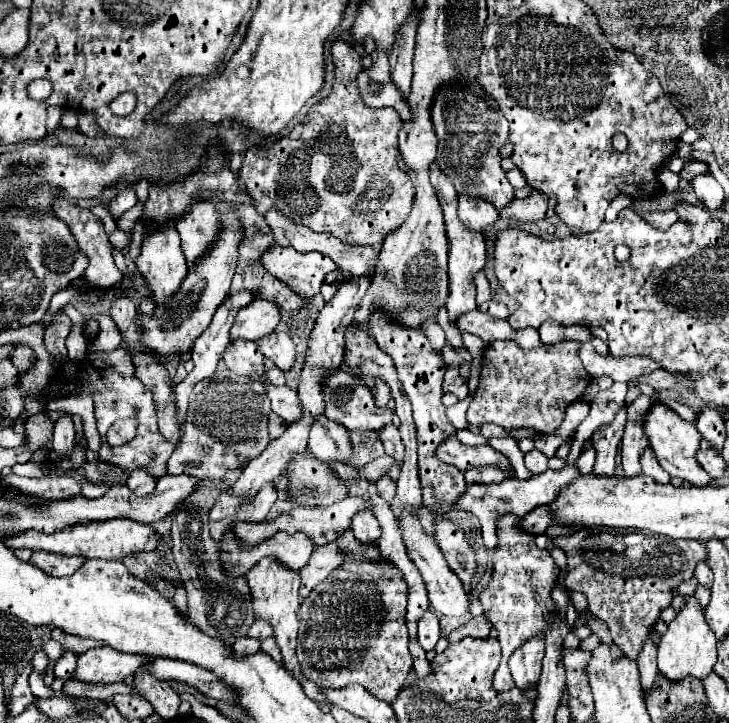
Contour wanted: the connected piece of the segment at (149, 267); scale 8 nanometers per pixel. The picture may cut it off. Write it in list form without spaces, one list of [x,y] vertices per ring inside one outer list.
[[[172,220],[164,228],[158,228],[158,230],[150,232],[148,236],[144,236],[142,256],[136,260],[136,268],[144,276],[144,280],[150,284],[156,306],[166,306],[172,300],[172,294],[176,294],[176,290],[180,290],[180,282],[184,282],[184,278],[188,274],[188,264],[186,264],[186,258],[180,248],[180,236],[176,234]]]

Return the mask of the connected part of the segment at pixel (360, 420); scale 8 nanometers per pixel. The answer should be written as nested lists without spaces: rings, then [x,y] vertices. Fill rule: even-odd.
[[[338,370],[334,376],[330,376],[326,380],[324,396],[326,396],[326,416],[332,418],[334,422],[344,424],[350,432],[352,430],[358,430],[358,432],[378,430],[378,428],[386,426],[388,422],[392,422],[394,410],[390,410],[390,408],[376,408],[368,382],[364,378],[358,378],[358,376],[350,374],[350,372],[346,372],[346,370]]]

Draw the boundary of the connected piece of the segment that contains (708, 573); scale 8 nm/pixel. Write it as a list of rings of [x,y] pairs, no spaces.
[[[702,560],[702,562],[698,562],[698,566],[696,566],[696,570],[694,570],[694,576],[698,578],[698,582],[702,584],[702,586],[712,586],[712,570],[708,568],[708,564]]]

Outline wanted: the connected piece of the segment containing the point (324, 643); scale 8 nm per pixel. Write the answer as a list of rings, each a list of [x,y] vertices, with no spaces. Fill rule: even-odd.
[[[356,558],[356,562],[344,562],[344,566],[338,566],[330,578],[326,578],[324,582],[320,582],[320,586],[316,586],[316,590],[310,592],[310,596],[300,604],[298,608],[298,618],[300,618],[300,632],[298,632],[298,646],[296,646],[296,656],[300,658],[300,672],[302,674],[310,674],[316,672],[316,684],[320,688],[344,688],[348,684],[362,684],[370,694],[374,694],[376,698],[392,704],[392,698],[396,698],[396,694],[404,688],[406,684],[406,676],[412,672],[412,656],[408,650],[408,628],[406,628],[406,602],[408,602],[408,584],[402,576],[402,570],[388,562],[364,562],[364,558]]]

